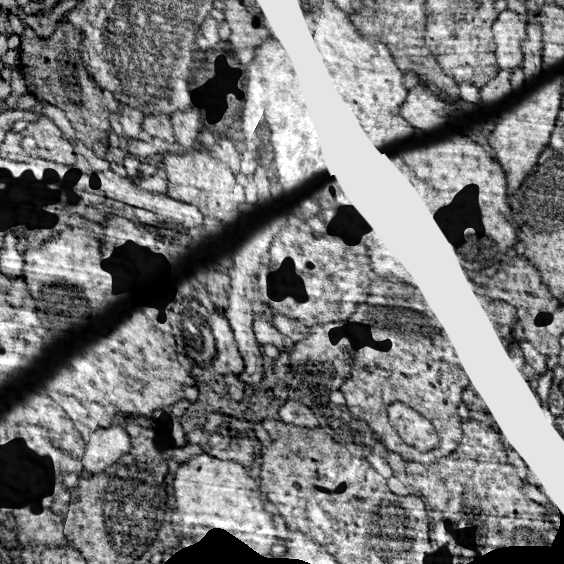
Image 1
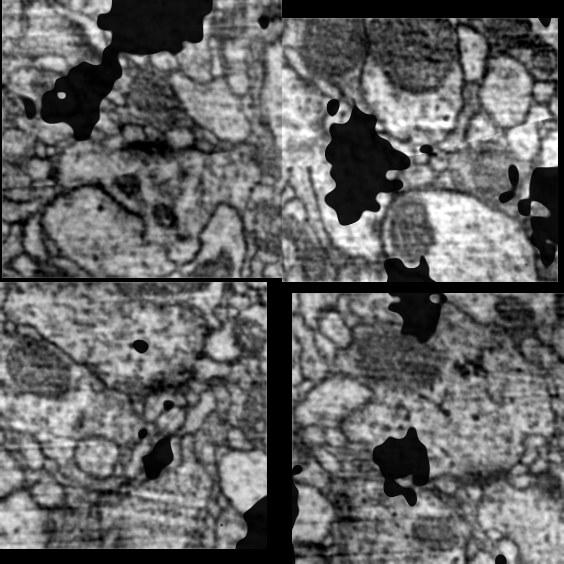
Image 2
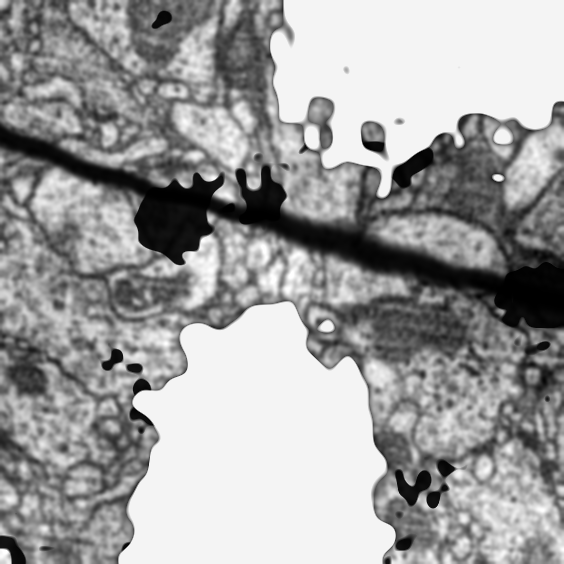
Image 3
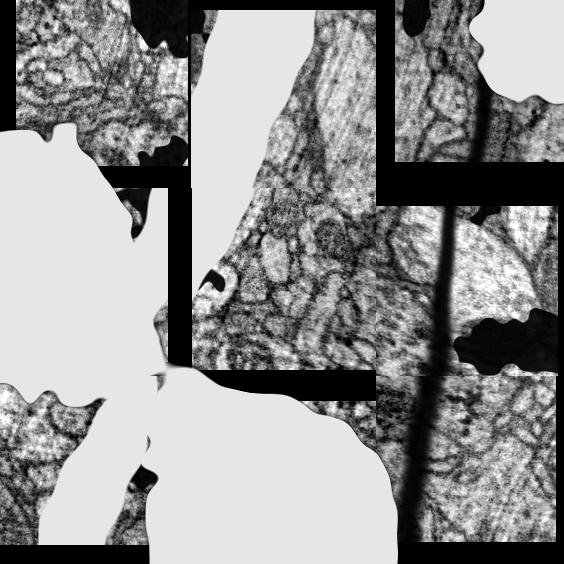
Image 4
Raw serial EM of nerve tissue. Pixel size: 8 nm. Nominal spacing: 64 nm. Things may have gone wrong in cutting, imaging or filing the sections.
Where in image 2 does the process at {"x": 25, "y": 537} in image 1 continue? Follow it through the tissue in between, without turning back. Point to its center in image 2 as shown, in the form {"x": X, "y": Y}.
{"x": 96, "y": 456}

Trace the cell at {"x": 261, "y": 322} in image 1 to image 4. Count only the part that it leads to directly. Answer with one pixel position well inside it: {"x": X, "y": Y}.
{"x": 340, "y": 352}

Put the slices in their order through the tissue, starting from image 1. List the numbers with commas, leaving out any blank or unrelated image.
1, 4, 3, 2

